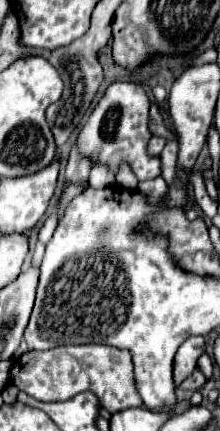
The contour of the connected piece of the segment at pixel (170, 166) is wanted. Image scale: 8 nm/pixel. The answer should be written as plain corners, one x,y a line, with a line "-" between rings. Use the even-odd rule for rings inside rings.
168,139
168,143
166,143
164,151
160,153
160,157
162,157
162,169
164,169
164,175
162,175
162,177
164,177
164,181
166,181
168,185
174,185
174,183
176,183
176,179
178,179
178,175
176,175
178,143

